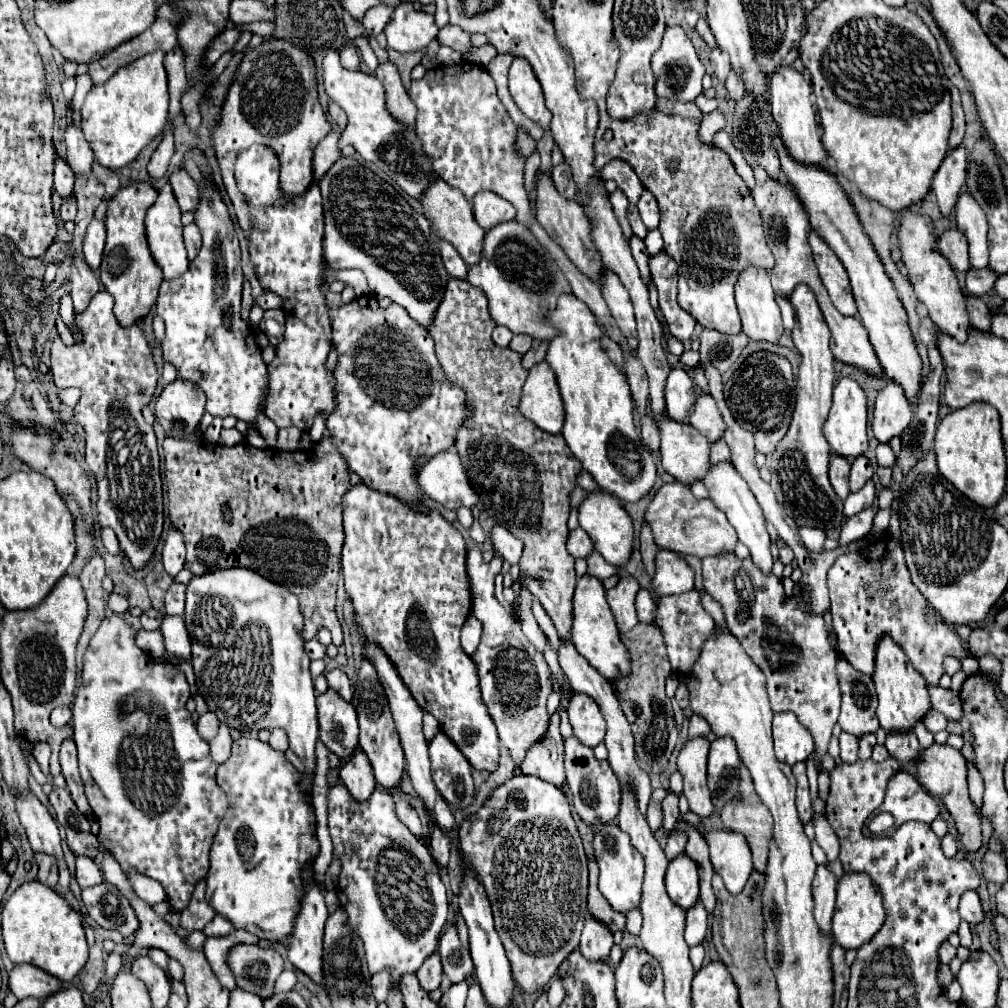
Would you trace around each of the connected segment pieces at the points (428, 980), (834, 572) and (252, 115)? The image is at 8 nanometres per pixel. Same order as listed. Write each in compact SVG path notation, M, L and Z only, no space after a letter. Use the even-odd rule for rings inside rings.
M434 952L432 956L428 956L424 960L424 964L420 966L420 970L416 972L418 980L420 980L420 986L430 992L430 990L436 990L440 986L440 980L442 980L442 964L440 964L440 956L438 952Z
M884 534L880 544L864 552L848 552L840 554L832 568L828 570L828 588L830 588L830 612L832 624L838 634L838 650L844 652L848 662L872 674L874 666L874 646L876 640L884 634L890 634L898 646L904 648L912 666L926 678L928 684L938 684L944 674L942 658L956 656L964 658L966 652L958 640L958 636L946 626L940 618L936 626L930 626L924 618L924 610L928 606L926 598L918 592L908 576L908 568L904 564L904 554L894 536ZM872 560L872 562L858 562Z
M274 38L264 40L256 50L246 50L244 60L228 90L222 120L212 136L224 186L228 190L238 222L246 236L252 234L252 222L250 222L250 208L248 204L244 204L244 196L240 196L240 190L236 188L234 178L236 156L244 152L250 144L272 146L280 154L280 158L286 158L282 160L280 192L284 198L294 198L298 194L304 194L314 182L312 172L314 148L330 132L330 128L332 126L326 122L324 110L316 94L314 60L306 52L298 50L286 40L274 40Z

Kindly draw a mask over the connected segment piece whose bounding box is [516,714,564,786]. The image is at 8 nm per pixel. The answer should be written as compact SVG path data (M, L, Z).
M552 714L544 740L528 748L528 756L516 764L516 770L538 776L556 786L564 784L564 740L560 734L560 714Z

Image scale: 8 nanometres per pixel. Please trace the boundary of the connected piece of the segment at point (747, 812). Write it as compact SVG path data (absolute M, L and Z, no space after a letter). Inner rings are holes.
M742 766L740 778L742 778L740 782L742 800L736 804L734 802L728 804L720 812L720 816L728 830L740 832L746 838L752 850L754 870L762 874L766 868L770 842L772 842L772 814L768 812L768 808L762 804L760 796L756 794L746 766Z

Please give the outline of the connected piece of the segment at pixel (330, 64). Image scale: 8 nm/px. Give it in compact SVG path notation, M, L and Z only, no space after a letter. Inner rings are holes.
M336 50L326 54L322 68L326 96L336 102L348 116L348 126L346 132L340 136L340 144L352 144L364 160L376 164L382 172L396 180L404 192L420 198L436 176L432 170L432 162L428 160L428 156L424 156L418 136L410 128L394 122L394 118L386 112L384 86L380 84L380 80L374 74L362 70L346 70L340 64L340 56Z

